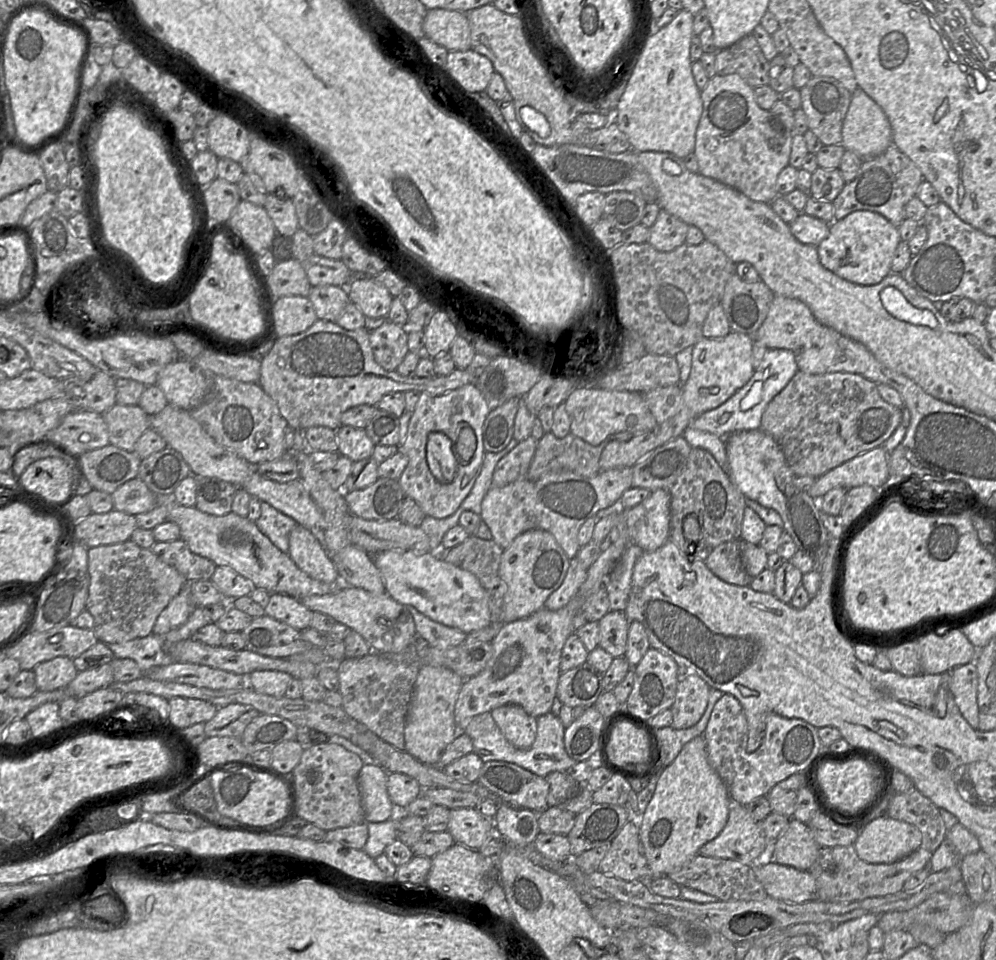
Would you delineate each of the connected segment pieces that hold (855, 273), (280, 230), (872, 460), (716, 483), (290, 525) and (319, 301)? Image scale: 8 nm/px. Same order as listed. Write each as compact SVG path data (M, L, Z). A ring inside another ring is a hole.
M858 210L830 224L829 234L817 246L817 252L821 264L837 276L859 285L875 285L892 272L892 259L900 241L898 227L884 216L873 211Z
M266 194L263 206L274 223L277 234L292 237L299 229L292 199L281 199L274 194Z
M883 446L862 453L818 477L808 493L819 500L834 488L862 485L881 488L889 478L888 455Z
M692 447L687 463L669 493L670 540L690 559L705 561L718 545L741 539L747 498L734 486L726 470L719 466L714 456L707 450ZM690 515L697 517L701 527L701 539L697 543L689 542L683 534L683 522Z
M261 502L261 515L255 524L283 553L289 551L289 535L298 523L267 502Z
M314 286L308 295L318 319L336 322L350 303L346 286Z

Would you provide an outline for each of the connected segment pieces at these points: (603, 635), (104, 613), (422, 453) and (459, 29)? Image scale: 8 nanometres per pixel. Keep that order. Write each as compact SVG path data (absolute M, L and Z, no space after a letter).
M610 610L599 621L598 645L612 657L624 656L627 649L629 619L624 611Z
M130 539L122 543L89 548L88 574L90 584L86 610L93 616L93 631L98 641L105 644L126 642L151 634L160 613L186 583L184 576L174 567L162 561L151 549L141 548Z
M467 384L442 395L420 393L405 442L399 447L399 451L408 457L399 483L405 496L412 498L425 515L446 518L470 493L486 452L482 428L490 411L475 384Z
M428 9L423 21L424 36L448 51L471 49L470 27L464 12Z

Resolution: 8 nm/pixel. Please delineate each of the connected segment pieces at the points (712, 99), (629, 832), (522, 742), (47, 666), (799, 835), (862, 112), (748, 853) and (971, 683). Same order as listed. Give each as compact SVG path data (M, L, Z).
M738 74L718 75L708 80L701 92L703 112L697 127L694 155L703 176L730 186L756 202L770 203L778 195L777 178L789 165L794 132L780 128L770 110L758 106L754 88Z
M628 821L623 826L610 843L597 871L624 881L651 879L639 839L639 828L635 824Z
M514 704L493 709L491 715L502 734L517 749L529 749L535 741L537 718Z
M66 656L41 662L33 671L38 691L52 691L66 687L78 674L73 659Z
M791 818L788 826L774 842L772 862L809 871L820 848L808 825Z
M857 87L843 122L841 145L862 159L868 159L882 154L892 142L887 115L862 88Z
M731 802L725 827L716 838L700 848L699 854L750 865L766 845L761 822L755 821L744 805Z
M976 661L950 670L950 690L962 716L977 730L979 709L977 704L978 673Z

